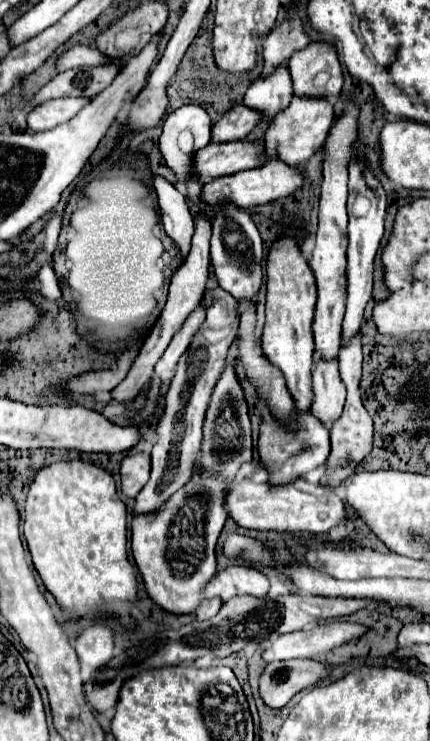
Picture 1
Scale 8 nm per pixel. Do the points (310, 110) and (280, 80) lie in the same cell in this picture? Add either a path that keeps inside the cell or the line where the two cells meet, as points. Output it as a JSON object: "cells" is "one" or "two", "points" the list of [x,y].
{"cells":"two","points":[[264,141],[268,129],[271,129],[275,121],[276,115],[279,115],[280,111],[288,108],[293,96]]}

